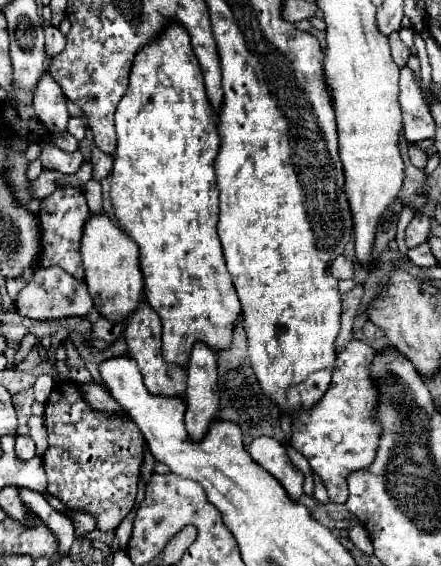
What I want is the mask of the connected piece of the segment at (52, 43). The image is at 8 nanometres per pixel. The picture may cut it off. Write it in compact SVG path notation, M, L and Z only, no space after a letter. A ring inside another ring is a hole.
M48 25L48 27L44 29L44 35L46 35L46 55L48 55L48 57L54 57L54 55L58 55L58 53L64 51L64 47L66 47L66 37L60 33L60 29Z

